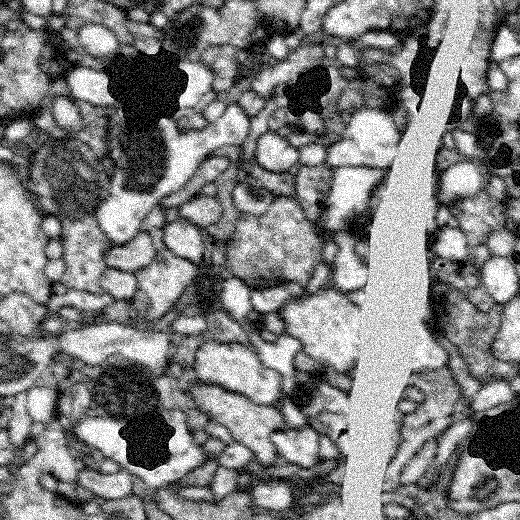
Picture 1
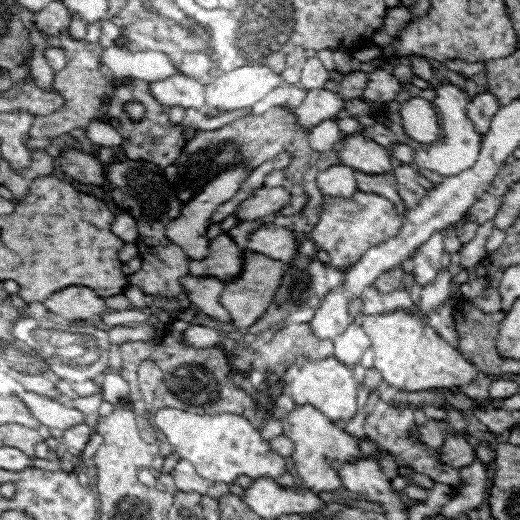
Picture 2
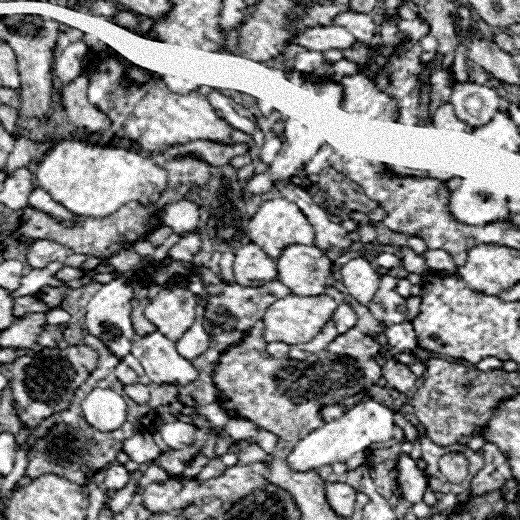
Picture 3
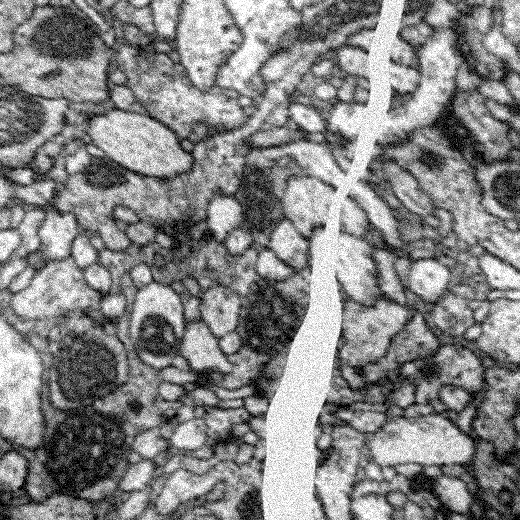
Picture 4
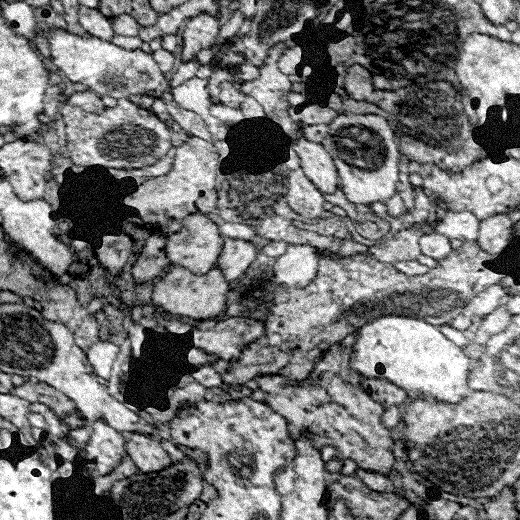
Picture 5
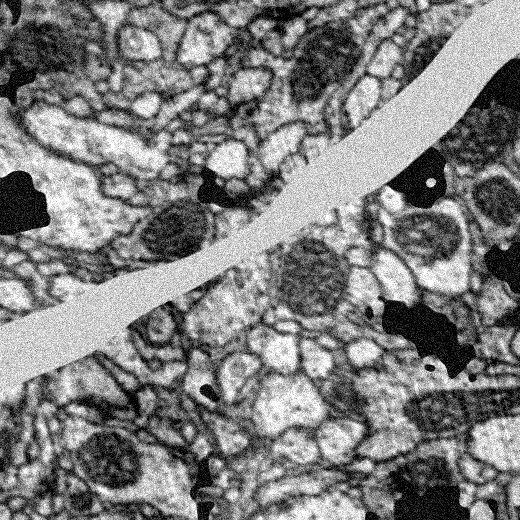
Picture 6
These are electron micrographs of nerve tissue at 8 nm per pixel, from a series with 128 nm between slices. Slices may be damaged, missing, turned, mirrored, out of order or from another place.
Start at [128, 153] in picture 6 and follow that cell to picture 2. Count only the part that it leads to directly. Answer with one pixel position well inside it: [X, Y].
[240, 87]

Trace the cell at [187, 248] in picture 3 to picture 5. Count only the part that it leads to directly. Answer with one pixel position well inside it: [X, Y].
[275, 249]

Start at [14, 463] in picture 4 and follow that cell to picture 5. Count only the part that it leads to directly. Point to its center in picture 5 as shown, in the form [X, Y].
[499, 8]

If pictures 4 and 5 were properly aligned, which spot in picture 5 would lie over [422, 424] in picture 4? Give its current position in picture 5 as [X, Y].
[122, 86]

